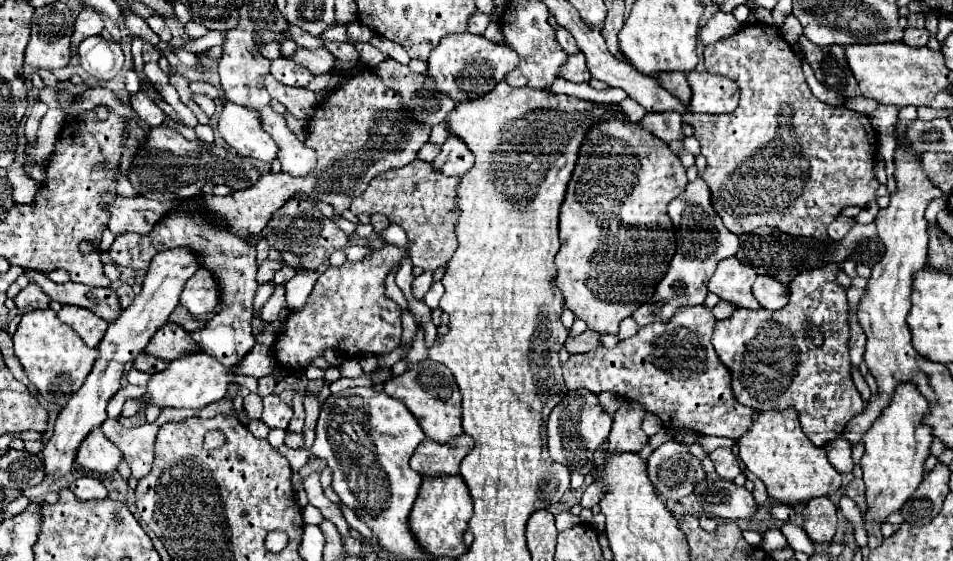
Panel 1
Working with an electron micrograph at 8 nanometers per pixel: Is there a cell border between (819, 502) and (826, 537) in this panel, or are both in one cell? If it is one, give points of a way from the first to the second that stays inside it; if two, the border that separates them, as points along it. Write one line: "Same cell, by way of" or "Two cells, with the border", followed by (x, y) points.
Same cell, by way of (818, 520)

